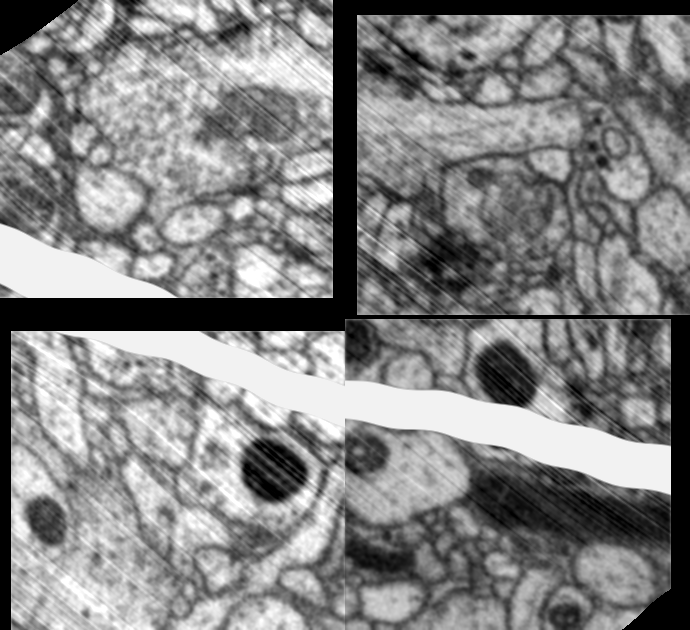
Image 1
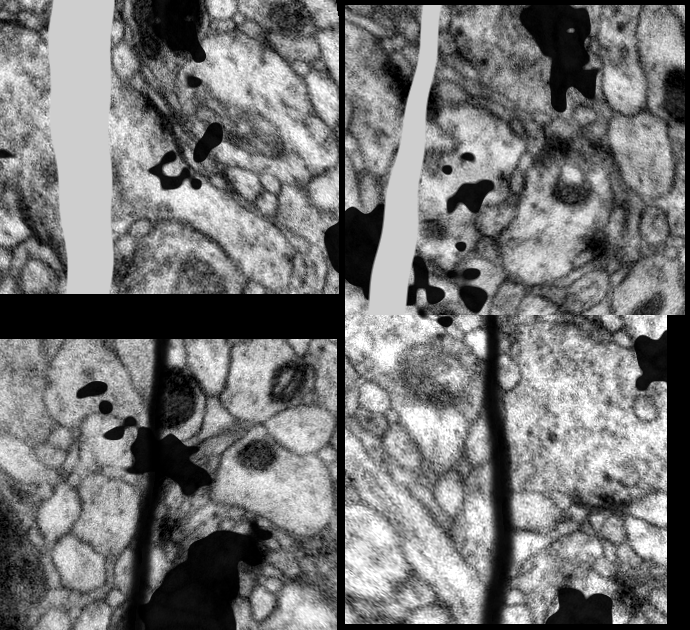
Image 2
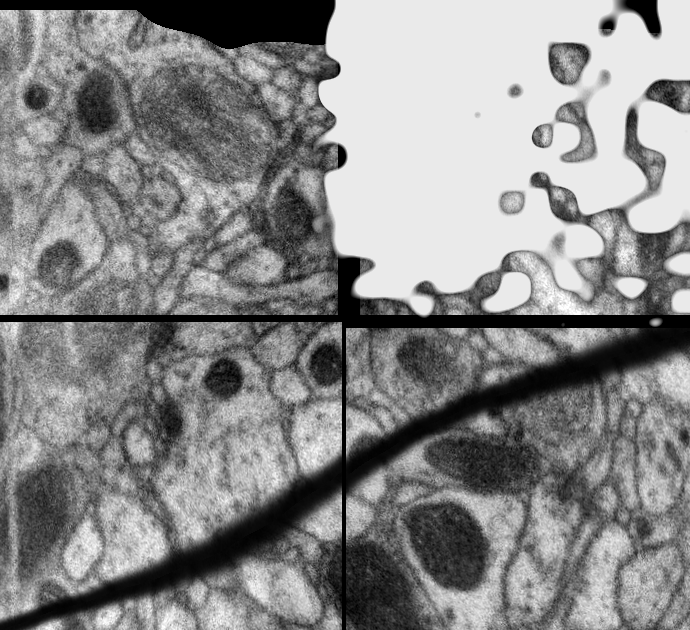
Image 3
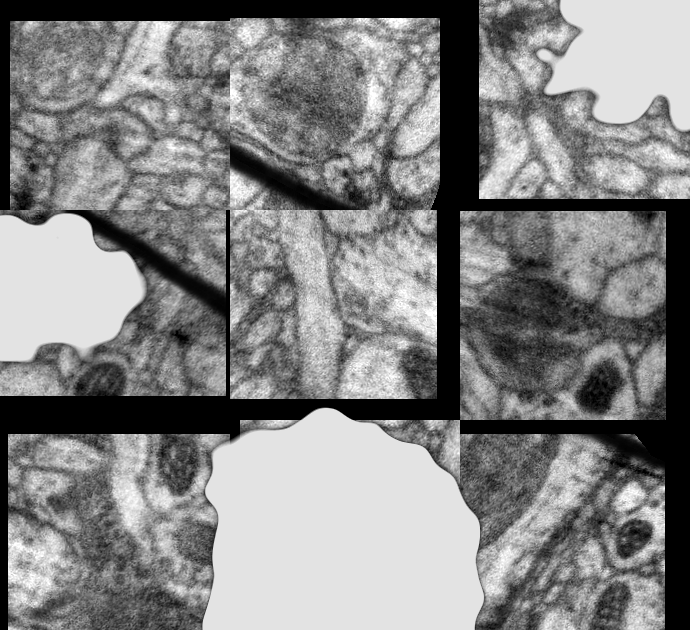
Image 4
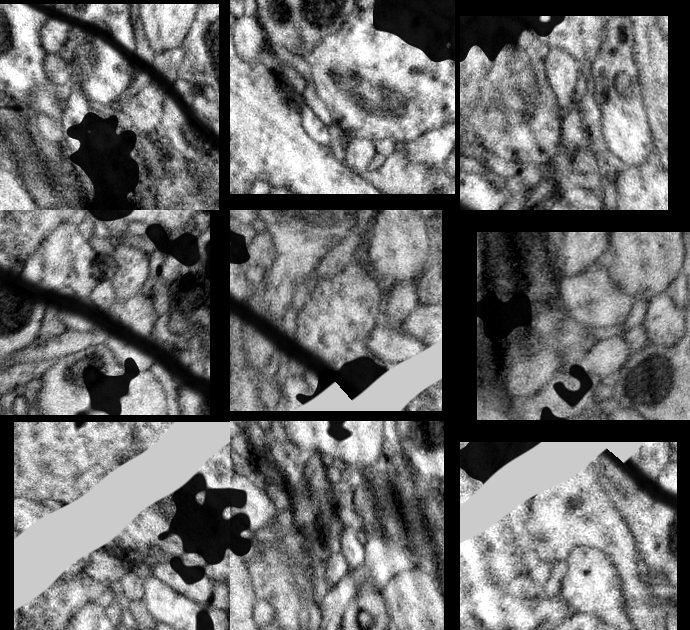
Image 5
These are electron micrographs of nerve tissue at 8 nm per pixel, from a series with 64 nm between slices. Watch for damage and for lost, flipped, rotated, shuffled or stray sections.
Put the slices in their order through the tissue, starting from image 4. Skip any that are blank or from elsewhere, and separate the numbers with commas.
4, 3, 1, 5, 2

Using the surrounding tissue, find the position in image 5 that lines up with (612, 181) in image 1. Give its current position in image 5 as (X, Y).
(609, 128)

